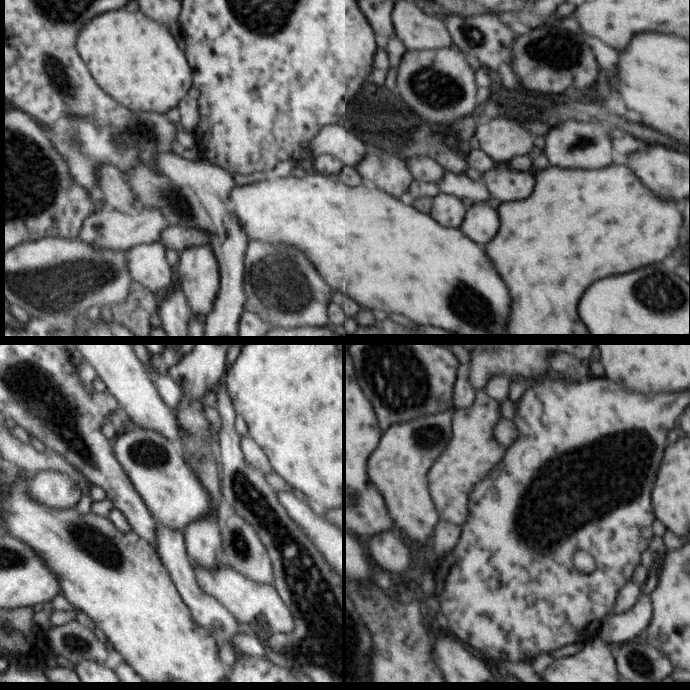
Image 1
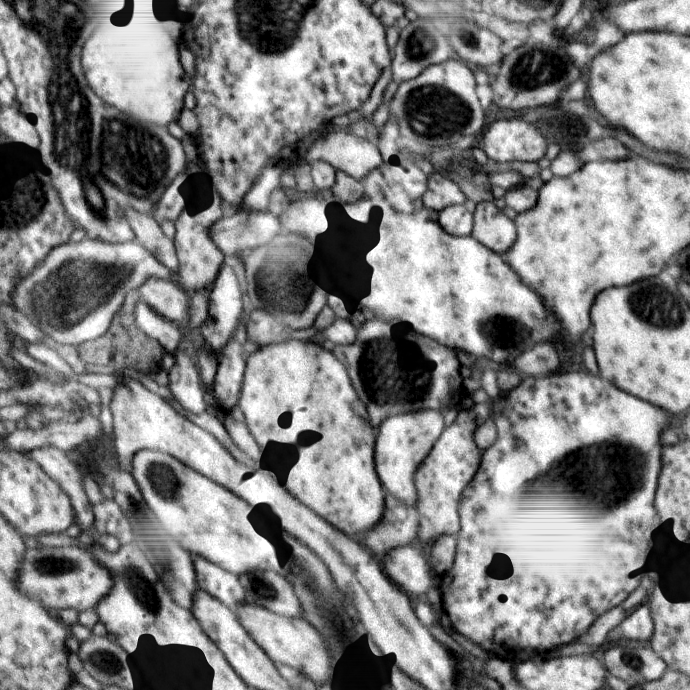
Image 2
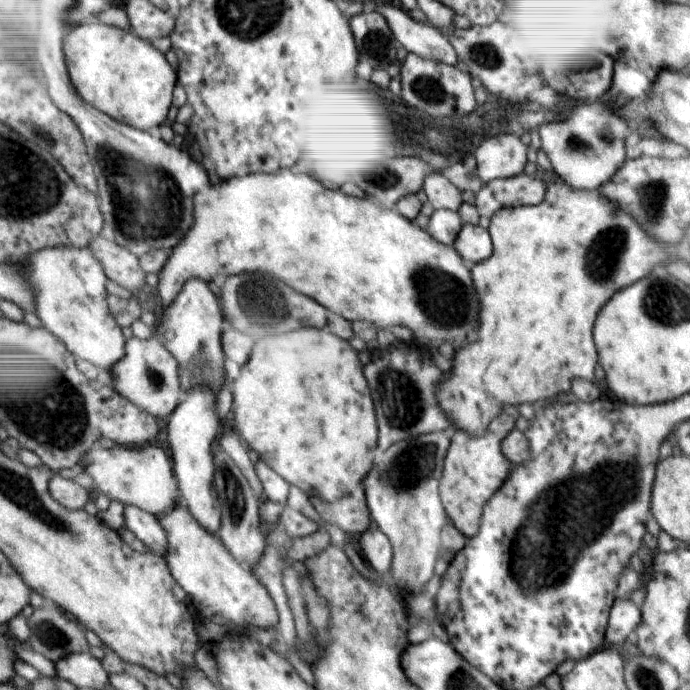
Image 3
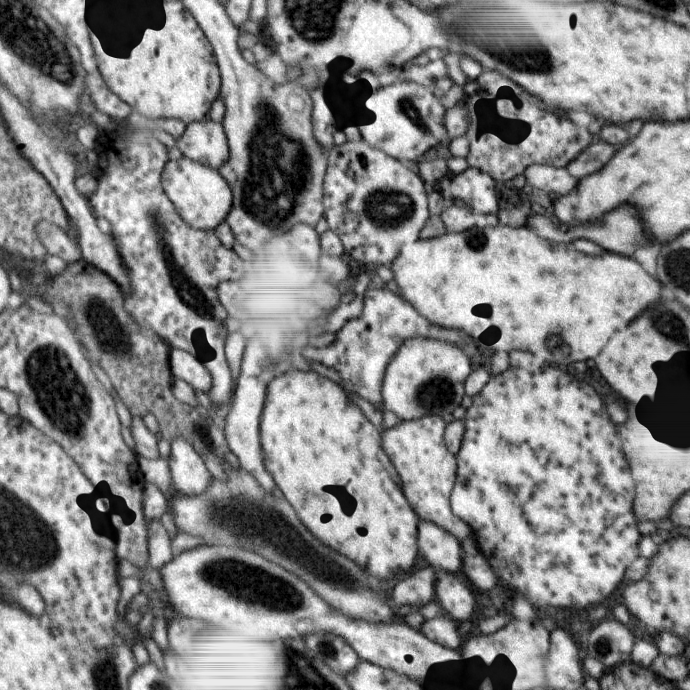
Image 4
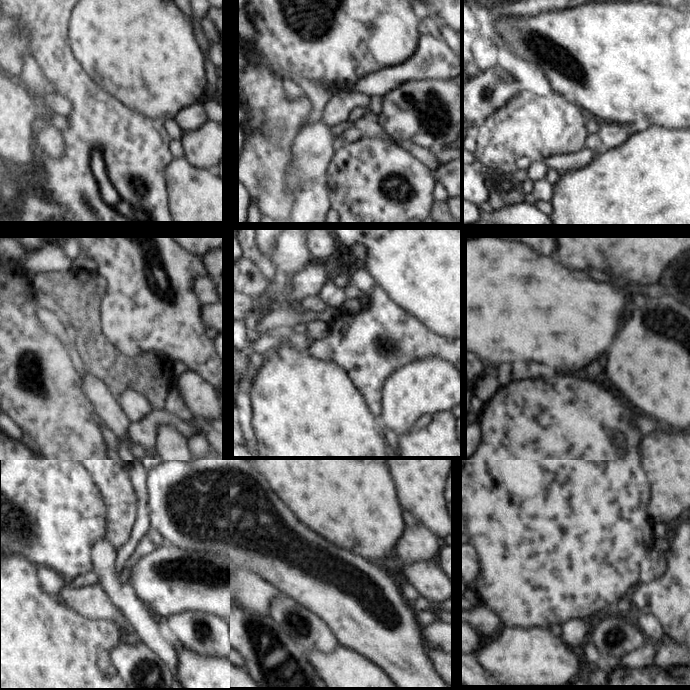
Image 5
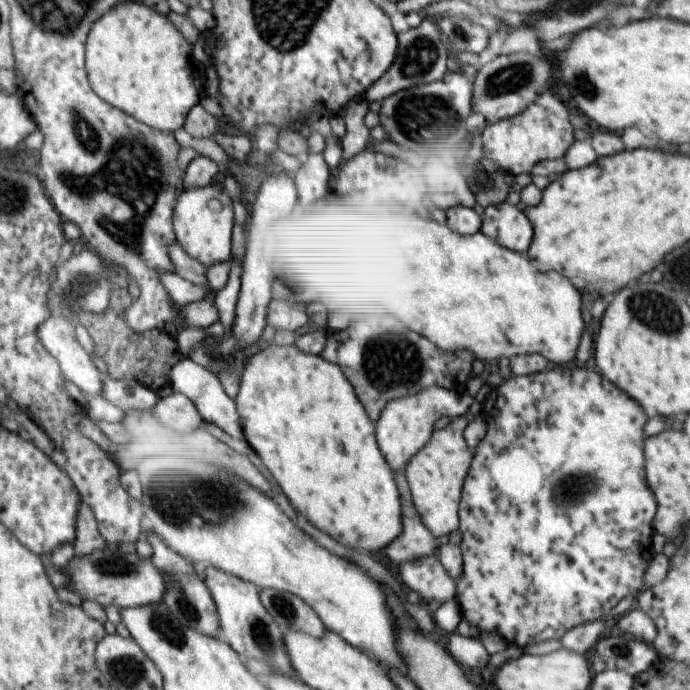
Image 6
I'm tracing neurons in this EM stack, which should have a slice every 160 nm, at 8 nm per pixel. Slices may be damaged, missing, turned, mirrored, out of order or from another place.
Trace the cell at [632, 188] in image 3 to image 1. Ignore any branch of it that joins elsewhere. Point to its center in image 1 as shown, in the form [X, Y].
[676, 177]

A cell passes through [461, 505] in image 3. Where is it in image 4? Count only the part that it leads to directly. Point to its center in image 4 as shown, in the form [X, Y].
[423, 462]

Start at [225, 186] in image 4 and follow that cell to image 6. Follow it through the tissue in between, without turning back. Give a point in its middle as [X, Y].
[204, 220]

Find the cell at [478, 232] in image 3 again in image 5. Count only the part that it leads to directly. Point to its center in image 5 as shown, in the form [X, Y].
[522, 216]

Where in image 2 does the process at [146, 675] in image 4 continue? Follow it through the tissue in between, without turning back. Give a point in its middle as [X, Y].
[107, 661]

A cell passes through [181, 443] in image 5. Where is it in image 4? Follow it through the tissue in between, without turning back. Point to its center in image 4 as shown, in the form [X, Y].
[189, 474]

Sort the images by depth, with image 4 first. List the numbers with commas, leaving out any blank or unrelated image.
4, 5, 6, 2, 1, 3

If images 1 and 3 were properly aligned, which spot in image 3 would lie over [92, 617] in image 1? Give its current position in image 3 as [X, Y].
[95, 625]

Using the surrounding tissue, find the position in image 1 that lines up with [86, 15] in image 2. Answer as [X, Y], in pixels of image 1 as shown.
[90, 5]

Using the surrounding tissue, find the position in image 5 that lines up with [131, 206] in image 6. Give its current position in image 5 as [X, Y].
[123, 196]

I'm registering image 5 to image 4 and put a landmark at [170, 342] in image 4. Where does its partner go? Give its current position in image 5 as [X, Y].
[161, 350]

